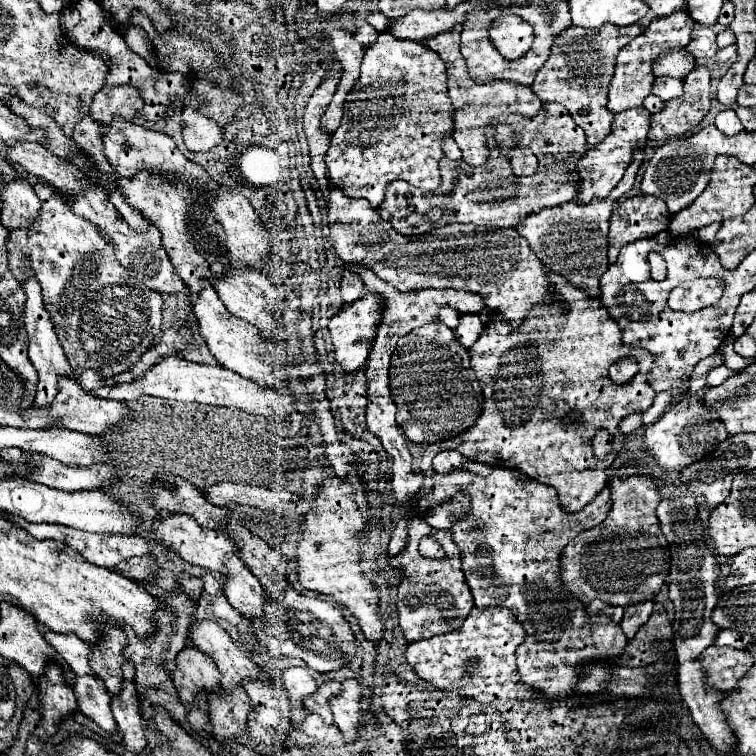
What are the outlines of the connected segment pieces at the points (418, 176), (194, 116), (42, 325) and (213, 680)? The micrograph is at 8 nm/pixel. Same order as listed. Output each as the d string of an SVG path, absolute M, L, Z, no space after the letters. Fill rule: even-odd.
M380 32L376 44L366 50L362 74L344 102L344 118L330 138L326 152L328 178L340 186L350 198L366 198L378 208L386 196L386 188L394 180L406 180L420 190L436 190L440 186L438 162L444 156L442 142L454 134L454 108L446 94L446 68L436 52L412 40L398 40L390 32Z
M198 102L186 108L186 116L182 116L182 138L188 150L192 152L208 152L210 148L222 144L224 130L212 118L202 116L198 110Z
M26 258L22 260L22 268L26 270L26 278L20 282L22 290L26 292L26 304L24 304L24 324L26 324L26 332L28 332L28 340L30 340L30 348L28 348L28 356L38 372L38 386L36 386L36 398L34 404L36 406L46 406L54 400L56 392L58 392L58 376L70 376L72 368L64 356L62 344L58 340L58 334L54 330L54 322L50 322L50 314L44 306L42 300L42 288L38 286L38 280L34 278L34 274L30 274L30 262L26 262Z
M196 646L184 648L176 658L176 670L172 674L178 696L184 704L192 704L200 690L216 690L220 686L220 672L212 658Z

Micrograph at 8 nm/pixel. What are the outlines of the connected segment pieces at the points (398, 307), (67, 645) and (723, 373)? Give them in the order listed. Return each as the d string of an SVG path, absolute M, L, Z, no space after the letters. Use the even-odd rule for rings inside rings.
M346 266L346 268L354 274L358 274L368 290L378 292L378 294L382 294L382 298L386 298L386 306L382 306L382 322L378 324L374 348L370 350L372 358L386 358L386 366L390 364L390 356L394 352L398 338L412 332L414 328L434 322L438 316L438 306L450 306L450 308L456 308L458 312L470 312L470 314L480 314L480 310L484 308L482 298L478 298L478 294L470 294L466 290L434 290L434 288L430 288L430 290L416 290L416 292L406 294L406 292L394 290L392 286L382 282L372 270L366 270L366 266Z
M42 628L42 636L62 656L62 660L66 660L66 664L76 676L94 674L88 664L90 648L76 634L58 634L58 632L52 632L50 628Z
M722 364L722 366L716 366L716 368L706 376L706 382L708 382L706 386L718 386L718 384L722 384L722 382L724 382L728 376L732 376L732 374L734 374L734 372L732 372L728 366L724 366L724 364Z

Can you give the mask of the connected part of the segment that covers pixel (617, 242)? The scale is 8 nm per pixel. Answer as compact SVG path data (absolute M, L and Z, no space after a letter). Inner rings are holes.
M648 194L626 198L610 216L610 232L608 232L608 258L610 258L610 264L616 260L620 248L624 244L640 240L640 238L652 238L656 232L668 230L668 222L670 222L670 212L666 208L666 202L662 202L662 198L648 196Z

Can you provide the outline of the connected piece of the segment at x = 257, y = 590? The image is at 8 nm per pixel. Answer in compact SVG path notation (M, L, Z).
M238 556L226 558L228 572L224 574L224 596L232 608L236 608L246 618L258 618L260 606L268 600L266 590L260 586L258 578L240 562Z

